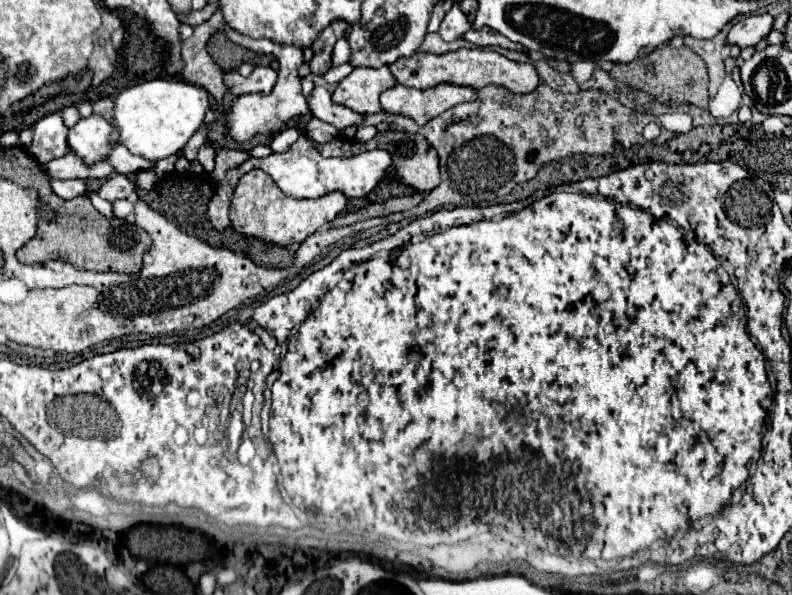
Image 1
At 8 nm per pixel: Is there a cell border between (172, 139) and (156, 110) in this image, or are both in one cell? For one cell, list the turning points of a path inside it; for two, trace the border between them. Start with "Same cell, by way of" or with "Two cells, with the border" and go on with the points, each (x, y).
Same cell, by way of (163, 137)

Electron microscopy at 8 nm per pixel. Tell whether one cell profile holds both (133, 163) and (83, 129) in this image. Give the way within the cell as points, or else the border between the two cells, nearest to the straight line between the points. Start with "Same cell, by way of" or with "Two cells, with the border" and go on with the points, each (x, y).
Two cells, with the border (107, 161), (108, 156), (110, 156), (112, 150), (114, 149), (114, 146), (118, 142)

